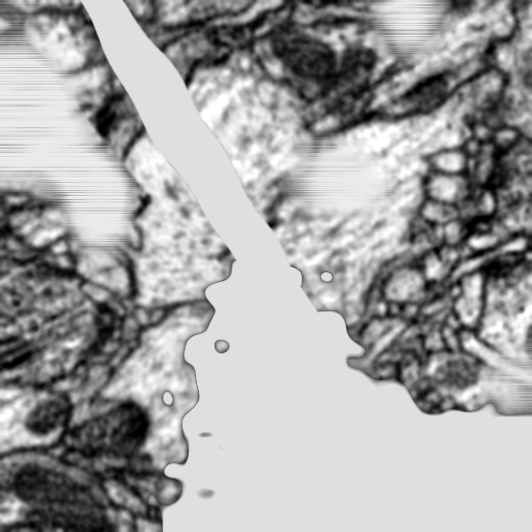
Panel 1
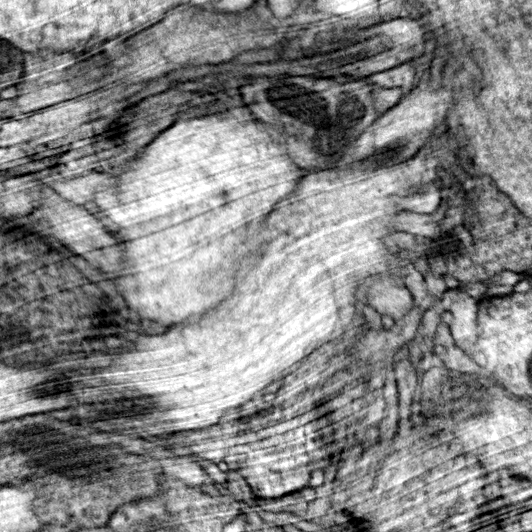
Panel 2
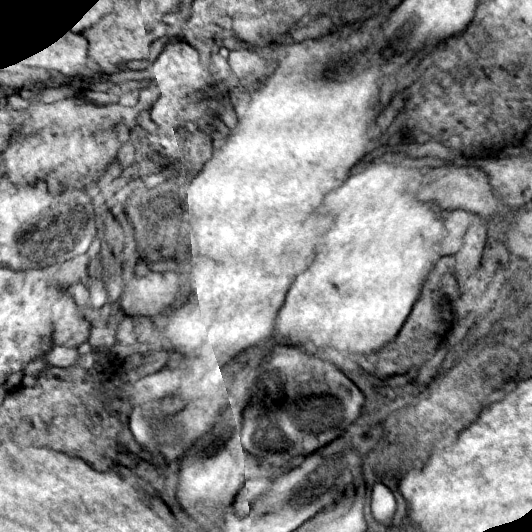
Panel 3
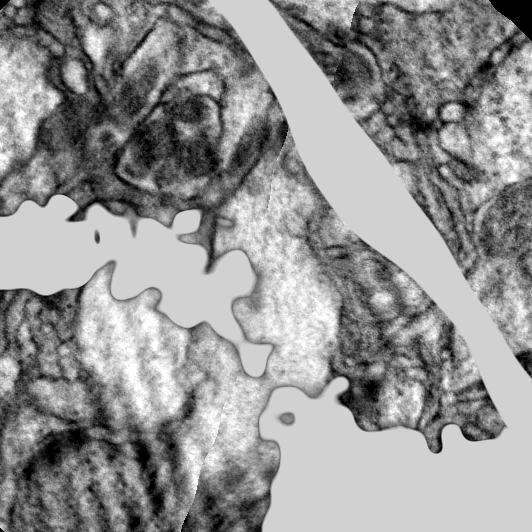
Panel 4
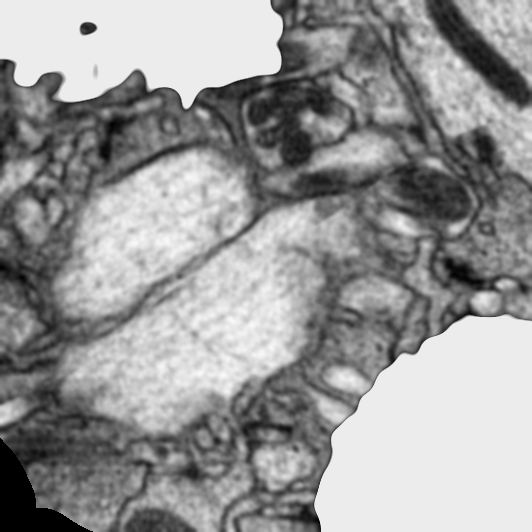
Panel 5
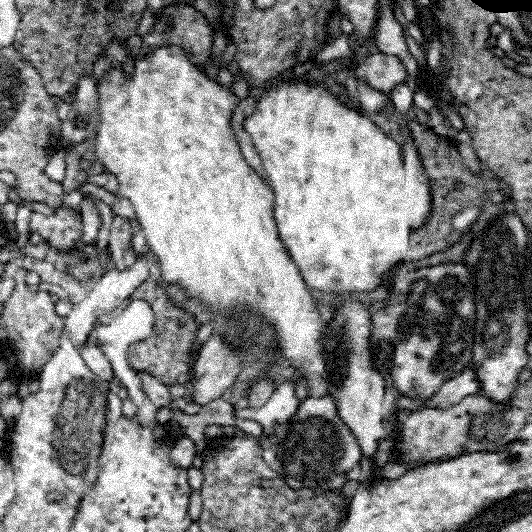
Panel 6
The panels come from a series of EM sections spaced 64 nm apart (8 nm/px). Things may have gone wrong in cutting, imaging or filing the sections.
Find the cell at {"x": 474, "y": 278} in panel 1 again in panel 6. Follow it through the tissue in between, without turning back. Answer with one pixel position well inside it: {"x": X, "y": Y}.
{"x": 182, "y": 454}

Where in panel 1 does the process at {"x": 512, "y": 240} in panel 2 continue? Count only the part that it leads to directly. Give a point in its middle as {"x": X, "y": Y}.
{"x": 527, "y": 206}

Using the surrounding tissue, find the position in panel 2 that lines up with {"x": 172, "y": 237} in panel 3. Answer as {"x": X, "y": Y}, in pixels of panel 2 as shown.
{"x": 350, "y": 332}

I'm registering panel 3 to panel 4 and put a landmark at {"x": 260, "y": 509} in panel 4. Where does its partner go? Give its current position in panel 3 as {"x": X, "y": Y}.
{"x": 327, "y": 27}

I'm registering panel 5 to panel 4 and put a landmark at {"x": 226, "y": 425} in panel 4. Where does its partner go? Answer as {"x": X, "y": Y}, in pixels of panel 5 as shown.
{"x": 136, "y": 351}

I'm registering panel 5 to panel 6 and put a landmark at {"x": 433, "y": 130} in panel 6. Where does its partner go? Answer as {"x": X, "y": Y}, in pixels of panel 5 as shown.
{"x": 104, "y": 148}

